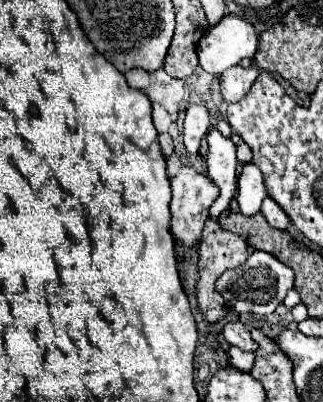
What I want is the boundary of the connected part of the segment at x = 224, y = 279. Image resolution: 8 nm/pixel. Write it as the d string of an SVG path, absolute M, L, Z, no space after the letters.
M257 249L249 255L247 263L243 263L237 269L225 271L217 279L217 291L225 297L225 301L235 311L251 313L257 317L273 313L291 287L293 287L293 271L287 265L283 265L281 261L277 261L273 255L257 251Z

